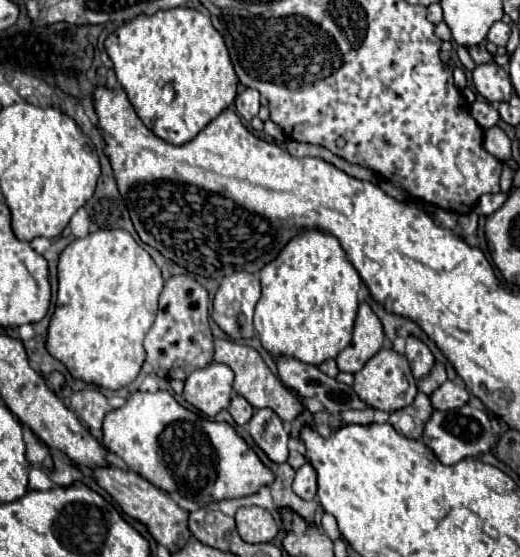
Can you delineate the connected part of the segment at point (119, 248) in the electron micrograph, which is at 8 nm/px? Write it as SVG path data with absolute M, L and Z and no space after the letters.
M98 230L86 238L74 240L64 248L58 262L58 302L48 328L48 352L64 362L70 374L78 380L110 390L128 386L146 360L142 342L156 318L162 288L164 280L160 268L126 230Z

